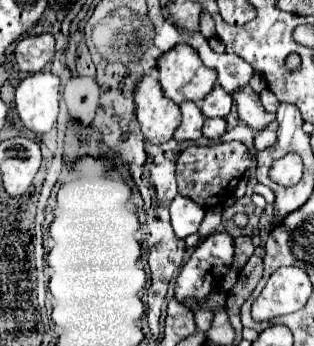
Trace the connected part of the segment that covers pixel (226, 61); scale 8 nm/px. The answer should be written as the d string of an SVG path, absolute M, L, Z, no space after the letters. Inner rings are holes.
M178 27L178 33L180 33L182 41L190 43L200 53L200 59L208 67L214 67L218 71L218 81L230 95L234 95L236 91L240 91L242 87L246 87L250 83L254 71L250 69L248 63L244 63L242 59L238 59L230 53L222 53L222 55L214 53L208 47L208 41L202 37L202 33L192 33L192 31L186 31L184 27Z

